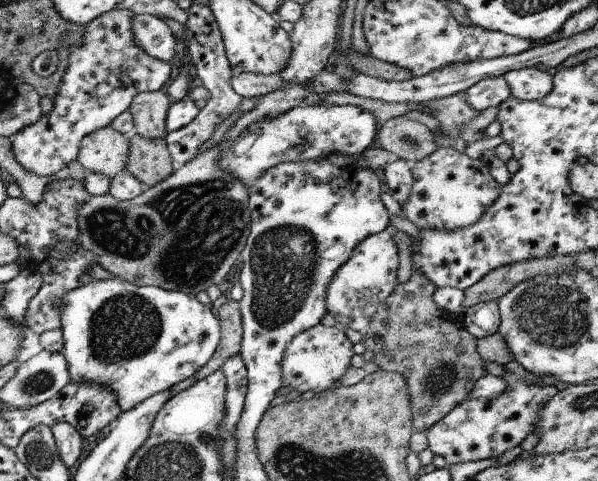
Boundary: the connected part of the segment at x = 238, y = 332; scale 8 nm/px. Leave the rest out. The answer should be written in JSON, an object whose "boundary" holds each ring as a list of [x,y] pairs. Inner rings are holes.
{"boundary":[[[227,299],[215,311],[218,324],[220,324],[220,334],[218,346],[208,359],[208,362],[192,374],[195,381],[212,374],[218,370],[225,360],[230,356],[236,355],[240,350],[241,336],[242,336],[242,321],[240,304],[238,301]]]}

